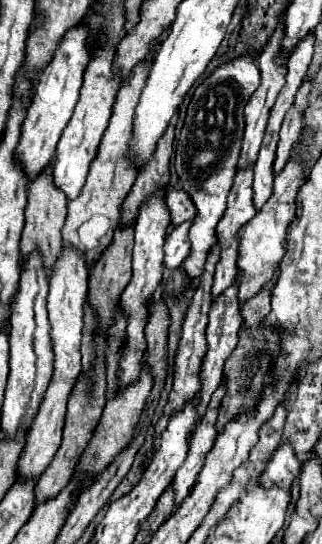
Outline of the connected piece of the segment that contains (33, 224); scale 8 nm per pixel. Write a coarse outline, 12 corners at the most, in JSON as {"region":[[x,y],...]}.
{"region":[[51,168],[33,178],[21,254],[51,266],[63,244],[67,196]]}

